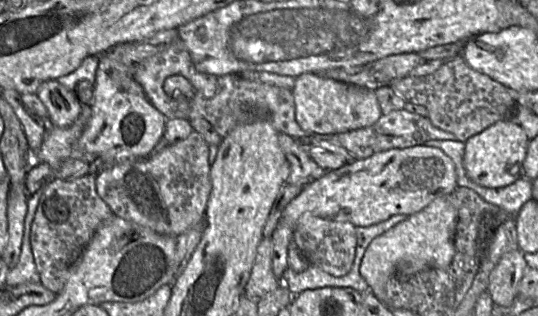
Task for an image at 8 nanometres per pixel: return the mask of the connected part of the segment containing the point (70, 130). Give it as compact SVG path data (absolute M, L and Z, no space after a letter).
M81 104L81 107L80 115L71 126L59 128L52 125L46 132L37 153L38 162L47 163L55 172L55 177L61 163L67 158L84 160L88 163L97 158L96 155L82 150L78 145L78 140L92 114L91 105Z

